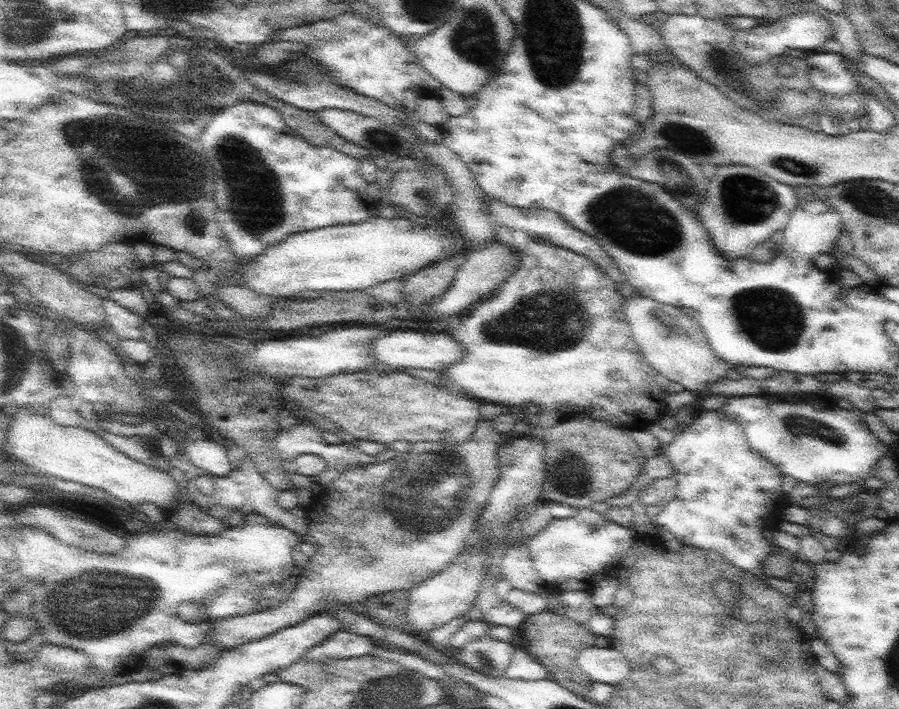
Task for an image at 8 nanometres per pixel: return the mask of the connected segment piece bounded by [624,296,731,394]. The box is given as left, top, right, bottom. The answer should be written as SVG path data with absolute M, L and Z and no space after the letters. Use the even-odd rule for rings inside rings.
M636 296L630 300L627 298L624 312L632 329L632 336L662 381L680 383L687 391L700 394L702 388L727 378L726 373L731 366L714 353L698 318L691 318L676 306L664 306L646 296Z

